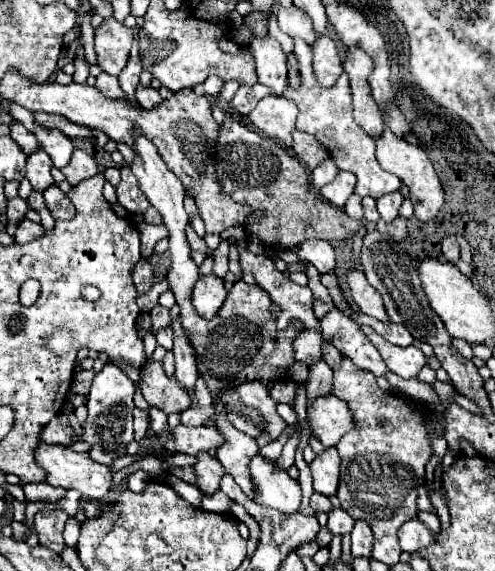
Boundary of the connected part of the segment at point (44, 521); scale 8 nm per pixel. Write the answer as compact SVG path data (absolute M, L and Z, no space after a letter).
M61 509L53 511L39 511L35 515L35 531L39 535L39 543L47 549L53 549L55 553L61 553L63 549L63 525L67 521L67 513Z

